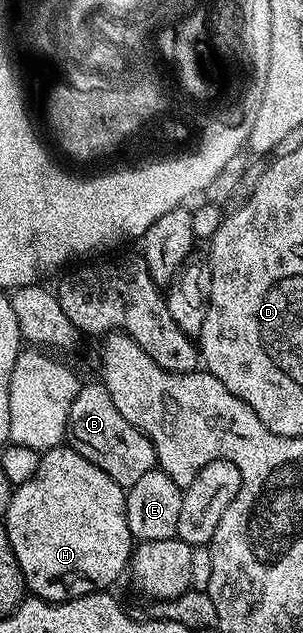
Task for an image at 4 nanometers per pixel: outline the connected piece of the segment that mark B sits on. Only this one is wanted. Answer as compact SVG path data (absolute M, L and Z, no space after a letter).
M101 383L80 384L77 399L73 399L73 407L69 407L66 440L71 448L85 455L89 463L97 463L109 479L124 487L137 483L141 475L157 465L153 443L140 429L133 427L129 419L122 417L117 407L113 407L113 399L109 399L109 391Z

